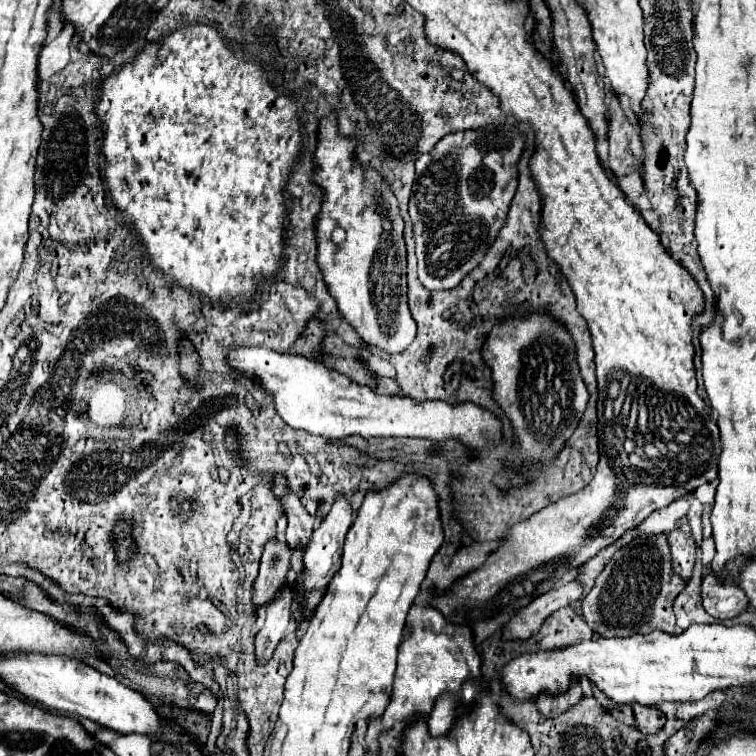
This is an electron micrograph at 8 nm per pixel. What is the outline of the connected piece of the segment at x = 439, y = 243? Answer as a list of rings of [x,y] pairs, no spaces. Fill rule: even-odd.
[[[516,124],[454,132],[442,138],[430,154],[416,160],[416,180],[410,196],[418,278],[428,290],[448,290],[474,270],[498,238],[518,186],[516,162],[524,136]]]

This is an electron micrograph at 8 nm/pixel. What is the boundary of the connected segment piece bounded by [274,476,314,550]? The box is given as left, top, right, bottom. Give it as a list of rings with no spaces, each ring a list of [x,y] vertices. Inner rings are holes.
[[[276,476],[274,480],[274,494],[280,498],[284,512],[288,516],[286,540],[290,550],[296,550],[296,548],[306,550],[310,542],[310,534],[314,530],[314,516],[310,516],[306,508],[300,504],[300,500],[286,490],[286,480],[282,476]]]

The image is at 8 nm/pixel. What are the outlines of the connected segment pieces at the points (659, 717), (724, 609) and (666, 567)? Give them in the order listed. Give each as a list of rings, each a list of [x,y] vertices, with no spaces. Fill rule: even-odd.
[[[634,702],[632,708],[634,708],[634,716],[636,716],[636,726],[640,728],[642,734],[654,734],[666,722],[664,712],[660,712],[654,706],[638,706],[638,702]]]
[[[710,572],[702,580],[702,604],[710,616],[718,620],[730,620],[748,608],[748,598],[738,586],[720,580]]]
[[[640,536],[630,546],[624,546],[620,552],[616,552],[616,556],[596,578],[596,586],[582,600],[584,620],[600,636],[630,636],[654,630],[674,634],[676,620],[672,602],[682,588],[684,580],[670,568],[666,536]]]

